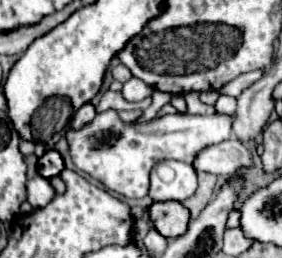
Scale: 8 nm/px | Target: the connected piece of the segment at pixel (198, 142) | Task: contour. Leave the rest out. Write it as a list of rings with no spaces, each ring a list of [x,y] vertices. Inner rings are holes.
[[[106,110],[96,114],[92,122],[80,130],[70,128],[66,132],[72,162],[78,170],[90,174],[94,180],[102,182],[108,190],[124,198],[144,198],[148,194],[148,176],[156,162],[160,160],[180,160],[192,164],[194,156],[212,144],[224,142],[232,134],[232,116],[212,114],[212,116],[192,116],[192,114],[166,114],[152,118],[150,122],[122,122],[116,110]]]

